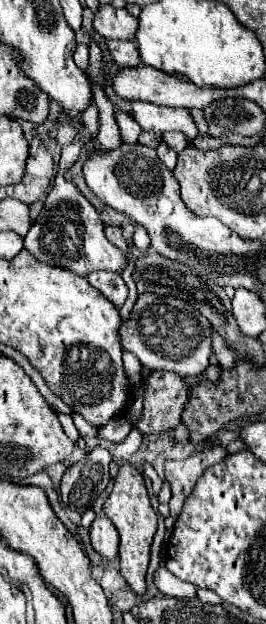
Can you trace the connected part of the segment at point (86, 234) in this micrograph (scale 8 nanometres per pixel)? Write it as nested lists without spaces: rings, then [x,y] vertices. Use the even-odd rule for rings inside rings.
[[[94,100],[87,110],[82,113],[84,132],[76,136],[73,142],[64,146],[61,151],[59,170],[56,176],[56,184],[48,192],[44,200],[44,208],[38,216],[38,220],[32,224],[30,232],[24,236],[24,248],[38,260],[56,268],[66,268],[70,272],[76,272],[80,276],[88,276],[94,270],[110,270],[120,272],[126,268],[128,256],[118,250],[114,244],[110,244],[104,236],[104,224],[96,212],[96,208],[80,194],[80,190],[64,180],[64,173],[78,160],[84,144],[97,136],[99,130],[98,108]]]

